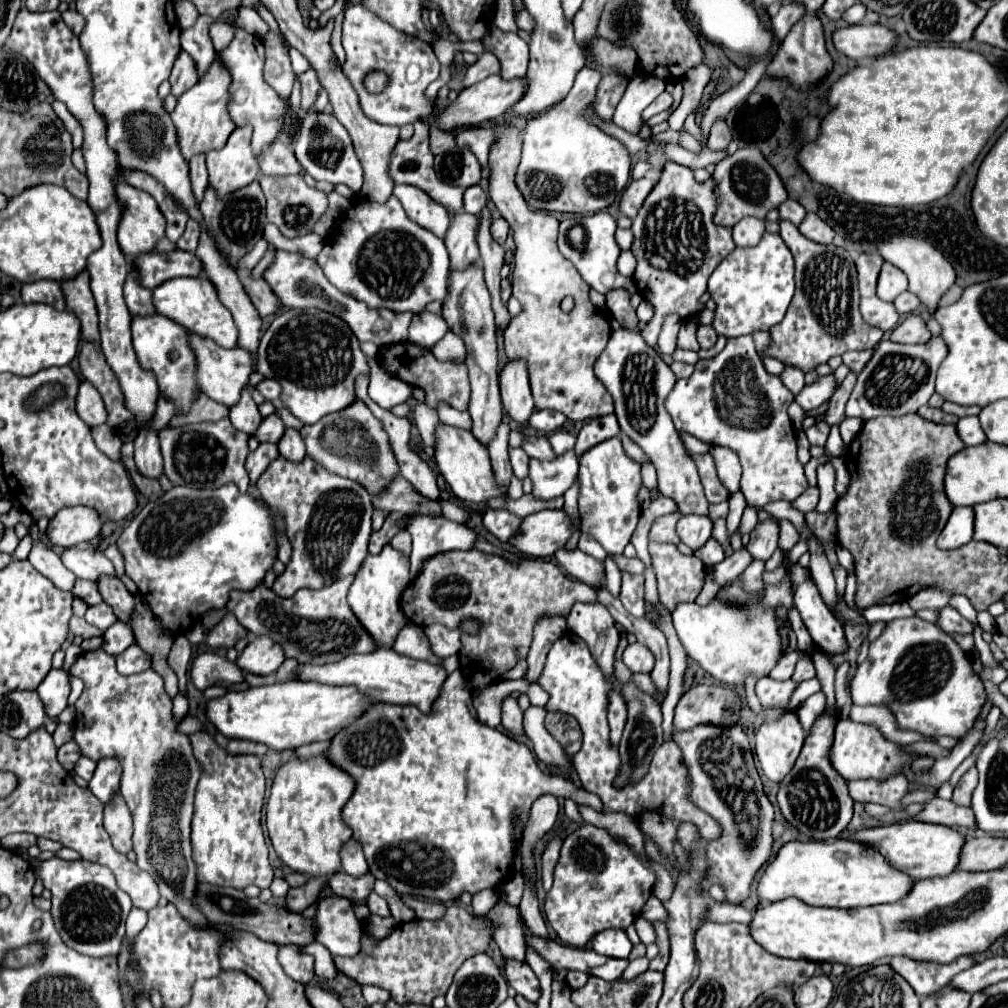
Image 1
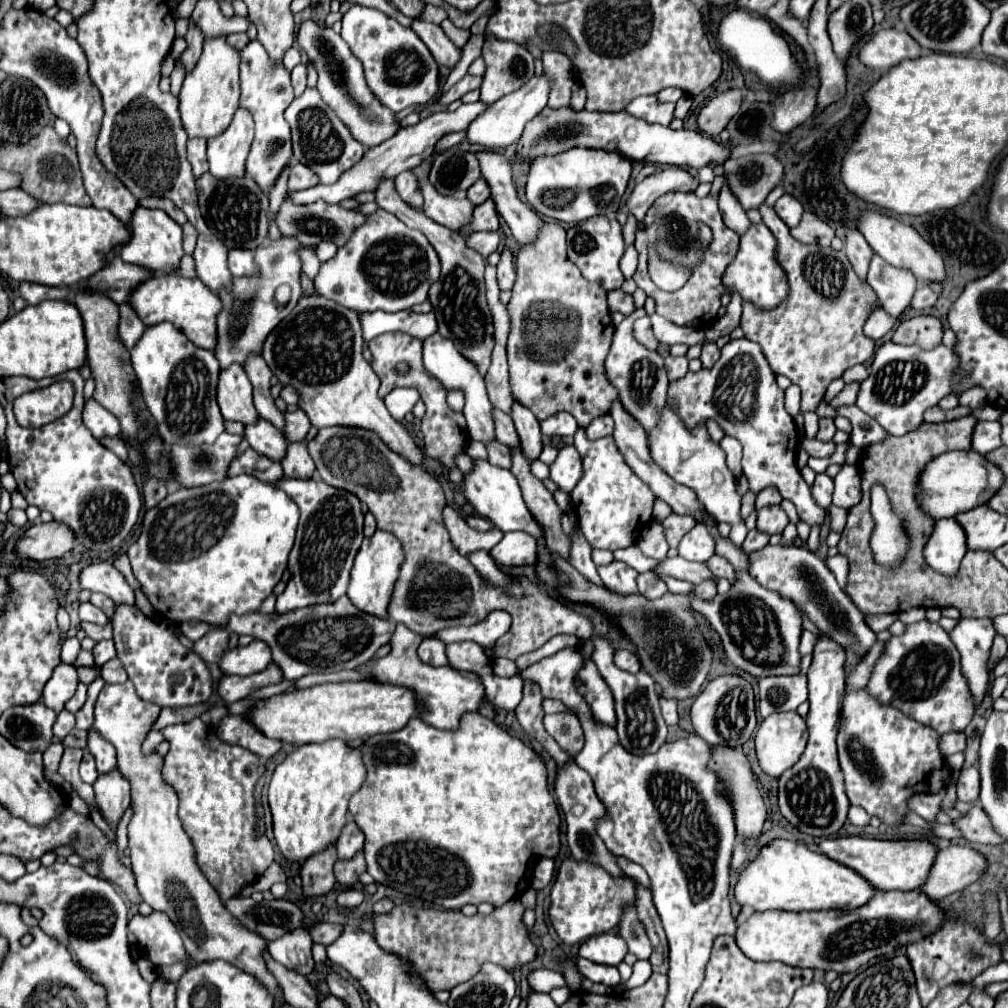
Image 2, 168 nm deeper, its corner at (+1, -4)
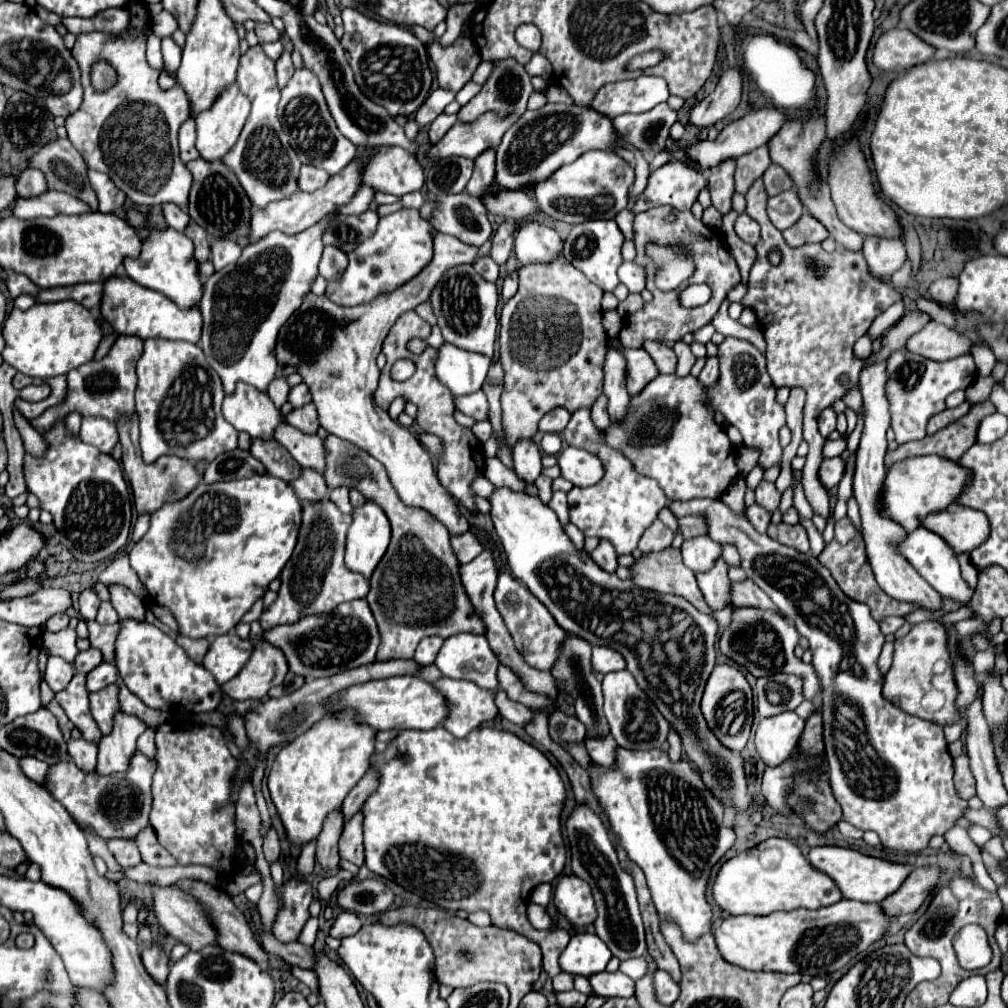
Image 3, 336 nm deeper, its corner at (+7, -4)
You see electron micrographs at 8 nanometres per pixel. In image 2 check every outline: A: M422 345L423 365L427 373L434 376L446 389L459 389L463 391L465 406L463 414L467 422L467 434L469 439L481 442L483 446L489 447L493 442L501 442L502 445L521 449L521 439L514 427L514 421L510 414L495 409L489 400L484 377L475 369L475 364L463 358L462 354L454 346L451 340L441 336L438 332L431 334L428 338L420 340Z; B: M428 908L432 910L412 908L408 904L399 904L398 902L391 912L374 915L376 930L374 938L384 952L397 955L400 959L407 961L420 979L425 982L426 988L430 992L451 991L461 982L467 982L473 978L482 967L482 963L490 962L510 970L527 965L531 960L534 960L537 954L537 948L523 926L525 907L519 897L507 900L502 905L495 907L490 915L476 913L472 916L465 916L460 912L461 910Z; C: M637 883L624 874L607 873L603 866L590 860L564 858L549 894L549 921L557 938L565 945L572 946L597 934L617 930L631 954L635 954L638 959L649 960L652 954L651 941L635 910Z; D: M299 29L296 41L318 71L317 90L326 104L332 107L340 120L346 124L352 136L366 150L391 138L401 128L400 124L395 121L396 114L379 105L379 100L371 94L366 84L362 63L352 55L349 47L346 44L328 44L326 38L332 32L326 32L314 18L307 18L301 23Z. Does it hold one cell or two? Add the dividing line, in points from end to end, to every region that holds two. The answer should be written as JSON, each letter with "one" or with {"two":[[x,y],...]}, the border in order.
{"A":{"two":[[495,409],[492,414],[497,440]]},"B":"one","C":{"two":[[634,907],[630,906],[625,911],[620,919],[617,930]]},"D":"one"}

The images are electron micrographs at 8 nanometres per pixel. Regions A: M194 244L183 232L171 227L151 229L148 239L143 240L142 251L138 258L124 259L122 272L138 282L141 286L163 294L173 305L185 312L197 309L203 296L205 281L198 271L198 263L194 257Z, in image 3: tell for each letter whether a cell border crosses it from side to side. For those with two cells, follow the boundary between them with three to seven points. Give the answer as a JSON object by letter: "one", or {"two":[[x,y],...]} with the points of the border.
{"A":"one"}

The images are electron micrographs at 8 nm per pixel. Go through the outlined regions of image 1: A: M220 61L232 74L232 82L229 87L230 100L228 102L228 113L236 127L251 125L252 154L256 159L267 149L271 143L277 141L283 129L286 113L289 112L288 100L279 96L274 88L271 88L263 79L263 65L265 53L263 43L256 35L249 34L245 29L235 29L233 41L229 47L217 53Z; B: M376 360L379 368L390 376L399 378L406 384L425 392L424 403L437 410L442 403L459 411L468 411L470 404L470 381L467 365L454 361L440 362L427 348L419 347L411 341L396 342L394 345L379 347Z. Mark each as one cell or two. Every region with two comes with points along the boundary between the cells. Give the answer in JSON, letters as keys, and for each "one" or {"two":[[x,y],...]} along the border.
{"A":"one","B":"one"}

